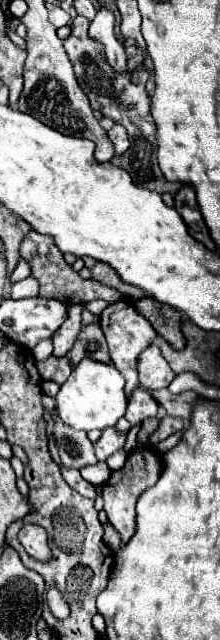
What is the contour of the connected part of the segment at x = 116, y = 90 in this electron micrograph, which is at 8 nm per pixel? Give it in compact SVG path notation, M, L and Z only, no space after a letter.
M76 16L70 24L72 32L64 40L64 48L68 52L68 58L70 58L72 66L74 66L76 80L78 80L80 88L84 90L84 94L90 100L90 106L94 110L102 112L102 116L112 118L116 124L122 124L128 130L130 148L122 156L114 156L112 162L118 168L124 168L126 172L130 172L134 184L140 184L142 188L154 190L158 194L164 194L164 192L172 194L174 184L164 182L164 178L160 174L160 168L158 168L158 162L156 162L156 148L158 148L156 126L154 126L154 120L150 116L150 98L144 90L144 84L146 84L150 72L144 66L138 68L136 72L128 72L128 74L112 72L112 68L106 64L102 46L88 38L88 24L90 22L86 18Z

